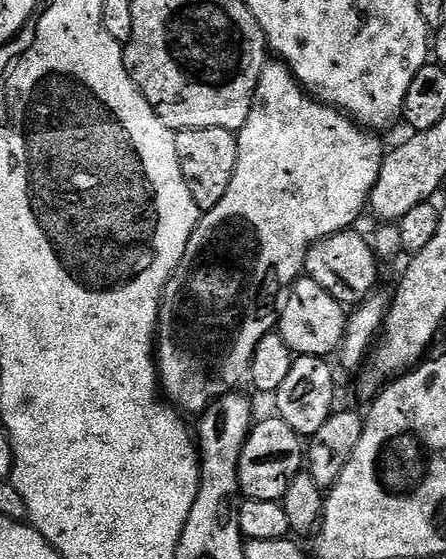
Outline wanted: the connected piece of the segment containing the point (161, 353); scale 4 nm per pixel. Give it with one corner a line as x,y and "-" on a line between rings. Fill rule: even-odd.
269,61
263,66
259,84
253,97
253,105
245,125
237,133
239,148
237,149
237,169
233,173
233,181
229,185
229,193
217,201
213,209
202,212
197,229
193,237
189,237
189,245
185,249
185,257
171,274
171,280
165,285
163,299
159,302
159,326
157,328
157,370
159,385
166,402
180,412
195,411
201,413
215,399
223,395
232,394
239,382
246,380
251,374
253,353
257,351
257,344
261,337
265,337
277,327
277,307
271,302
278,300
279,287
290,288
296,279
304,274
307,266
307,254
315,243
336,235
338,231
346,231
356,226
359,214
365,211
371,198
373,185
377,185
377,177
381,173
381,165
385,154
385,146
378,139
378,134
368,133
360,127
354,119
343,114
342,111
312,97
304,91
282,61

